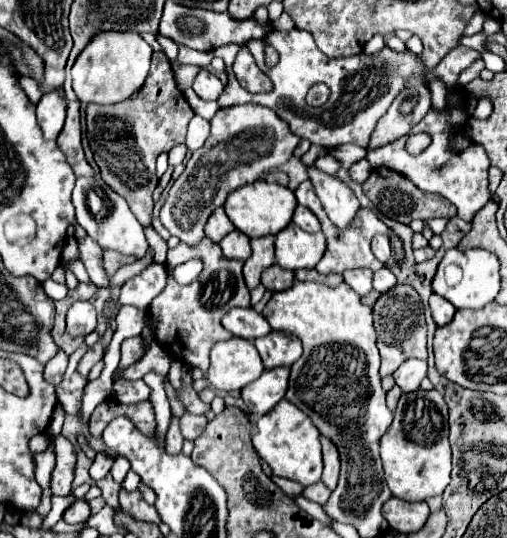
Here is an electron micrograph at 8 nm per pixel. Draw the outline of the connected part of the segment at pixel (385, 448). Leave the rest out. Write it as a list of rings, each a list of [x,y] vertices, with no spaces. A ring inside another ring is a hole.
[[[420,389],[400,397],[394,421],[380,439],[380,459],[394,497],[404,501],[426,501],[444,493],[450,483],[452,453],[448,443],[448,407],[436,389]]]

